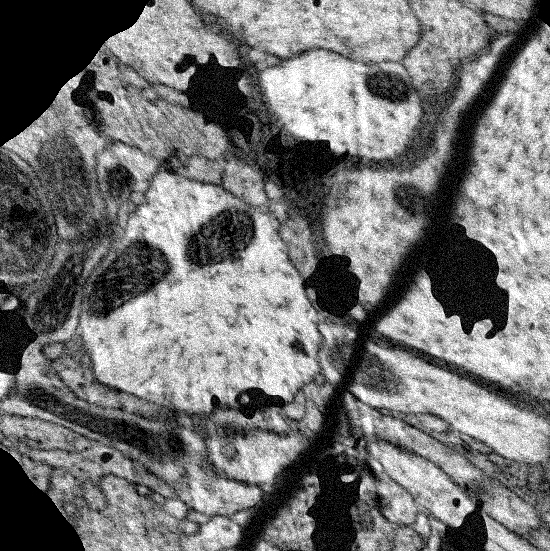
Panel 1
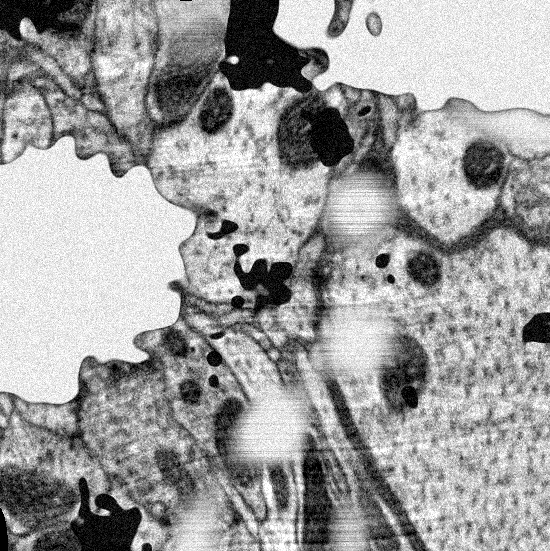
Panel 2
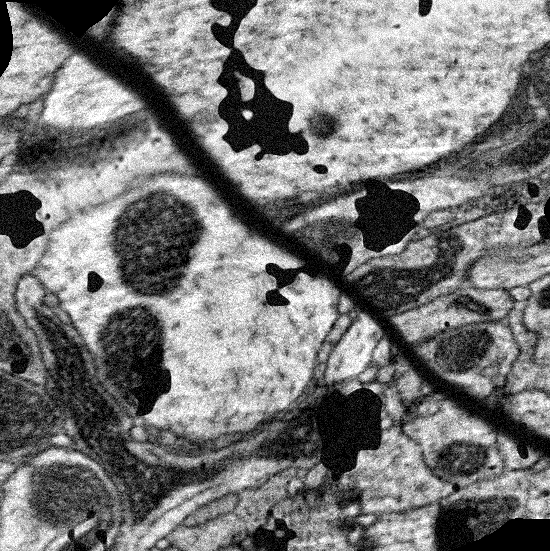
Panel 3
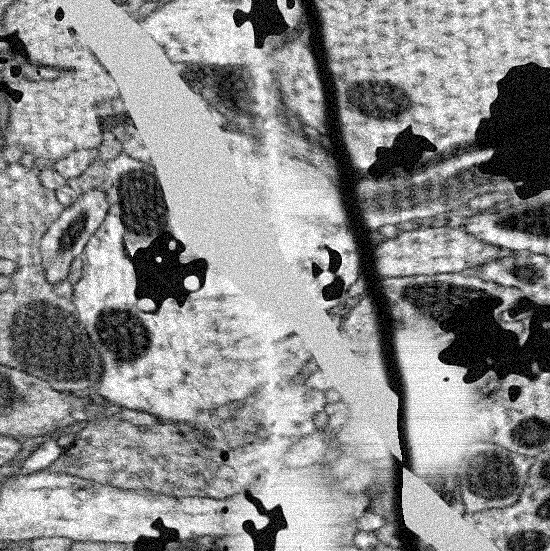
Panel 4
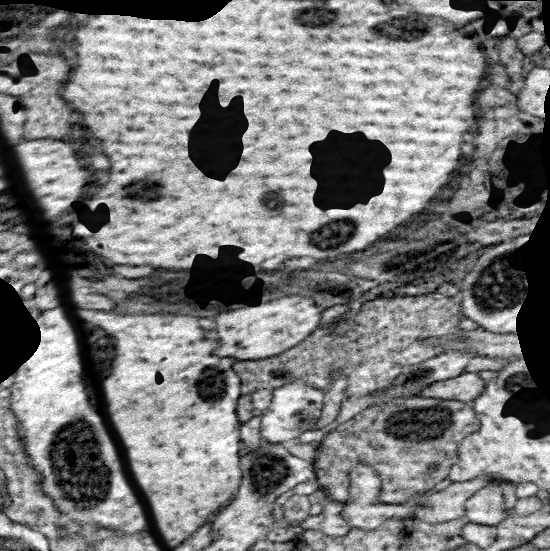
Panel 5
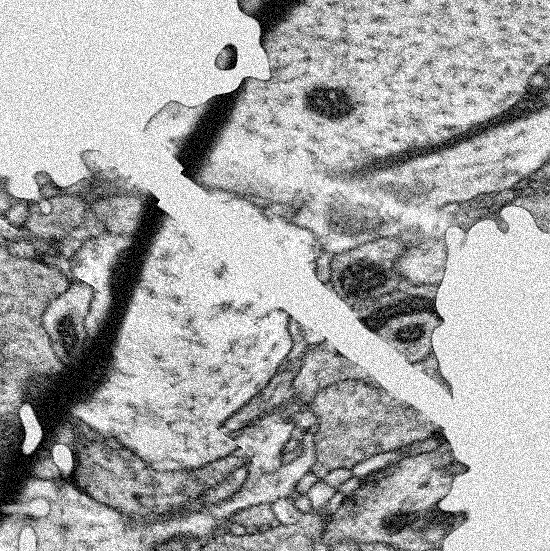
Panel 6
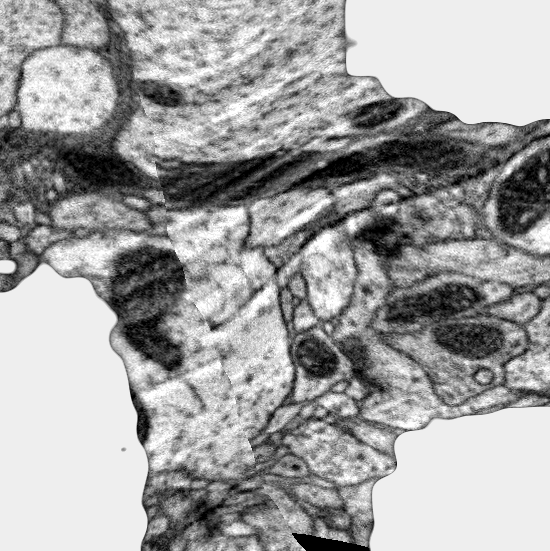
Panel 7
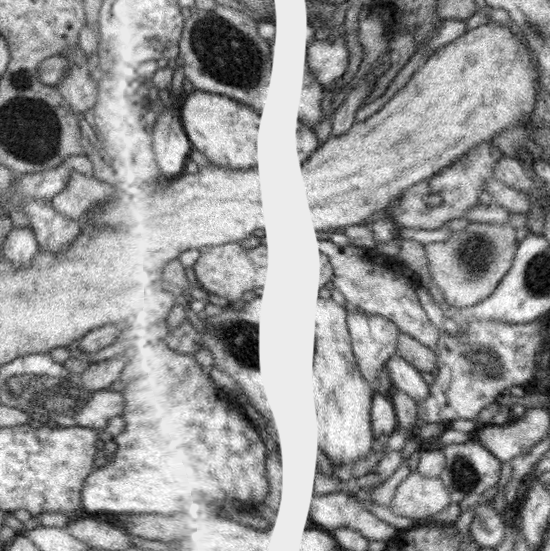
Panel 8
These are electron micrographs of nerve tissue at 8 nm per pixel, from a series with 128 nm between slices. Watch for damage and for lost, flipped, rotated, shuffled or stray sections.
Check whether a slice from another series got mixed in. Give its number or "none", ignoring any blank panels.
8

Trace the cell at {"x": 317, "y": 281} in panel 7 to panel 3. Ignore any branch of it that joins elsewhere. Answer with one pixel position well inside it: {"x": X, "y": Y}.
{"x": 354, "y": 354}

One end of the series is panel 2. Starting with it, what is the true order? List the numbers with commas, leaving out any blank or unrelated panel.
2, 4, 6, 1, 3, 5, 7

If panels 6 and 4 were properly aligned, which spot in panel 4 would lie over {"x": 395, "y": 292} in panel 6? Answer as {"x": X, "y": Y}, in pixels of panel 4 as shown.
{"x": 390, "y": 281}

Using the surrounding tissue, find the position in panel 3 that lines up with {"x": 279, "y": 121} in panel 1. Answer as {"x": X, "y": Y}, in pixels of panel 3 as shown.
{"x": 91, "y": 125}

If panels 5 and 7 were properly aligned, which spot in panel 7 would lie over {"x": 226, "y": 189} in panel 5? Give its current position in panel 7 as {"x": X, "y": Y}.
{"x": 264, "y": 91}

